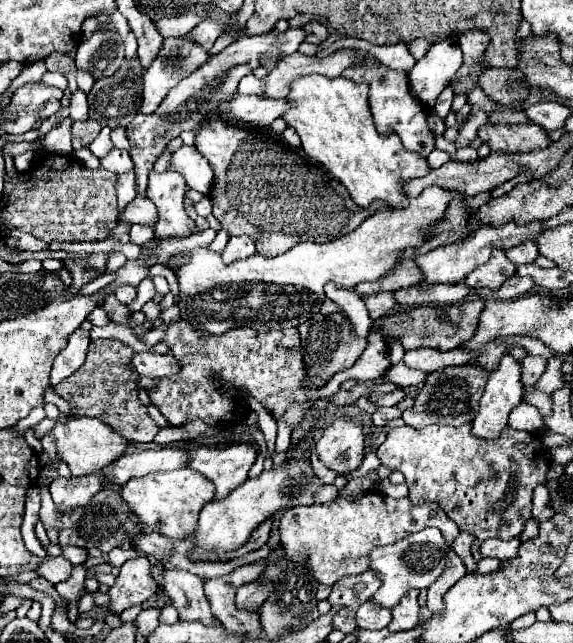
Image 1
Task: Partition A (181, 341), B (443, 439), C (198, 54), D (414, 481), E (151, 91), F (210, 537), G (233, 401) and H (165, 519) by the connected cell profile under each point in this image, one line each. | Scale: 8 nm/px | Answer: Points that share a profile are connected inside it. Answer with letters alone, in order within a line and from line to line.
A G
B D
C E
F
H

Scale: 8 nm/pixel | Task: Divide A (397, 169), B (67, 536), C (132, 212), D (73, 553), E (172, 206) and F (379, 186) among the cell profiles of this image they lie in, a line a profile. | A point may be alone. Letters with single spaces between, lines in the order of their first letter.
A F
B
C
D
E

